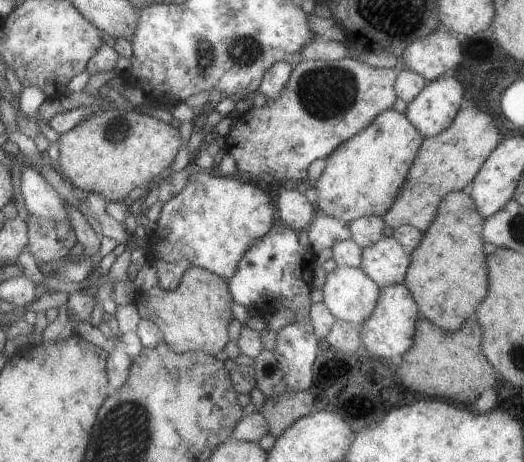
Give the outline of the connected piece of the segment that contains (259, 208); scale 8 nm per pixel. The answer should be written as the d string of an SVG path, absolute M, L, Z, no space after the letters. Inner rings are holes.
M207 170L193 172L187 184L179 194L170 198L162 205L158 220L158 229L153 232L148 262L156 268L159 286L165 290L175 290L180 283L182 274L190 268L210 270L221 278L229 280L236 273L243 255L252 242L266 235L277 219L275 202L265 190L249 182L240 182L237 178L228 177Z

